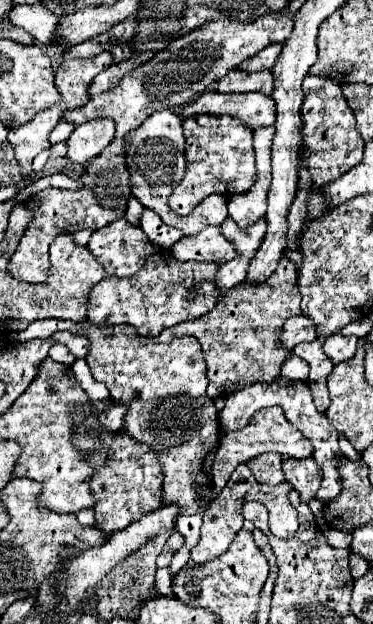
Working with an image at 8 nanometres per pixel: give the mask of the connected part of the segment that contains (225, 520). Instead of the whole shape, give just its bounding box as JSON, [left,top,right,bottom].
[191,464,271,564]

